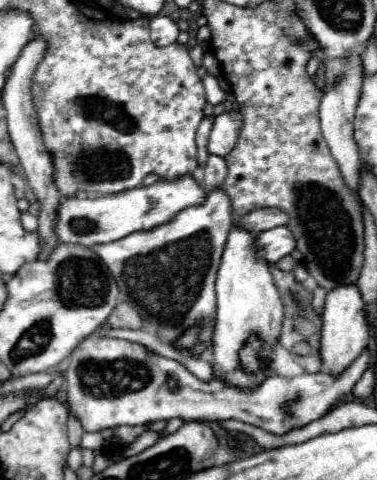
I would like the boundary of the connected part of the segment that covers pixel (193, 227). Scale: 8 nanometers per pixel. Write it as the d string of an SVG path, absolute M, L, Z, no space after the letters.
M218 187L206 193L204 205L182 209L172 221L158 225L156 229L130 233L120 241L96 245L94 251L116 277L126 301L140 313L146 327L156 331L162 341L174 343L186 327L202 319L204 331L200 335L200 345L192 351L192 355L200 355L210 345L212 337L216 311L214 281L232 223L230 197L222 187Z

